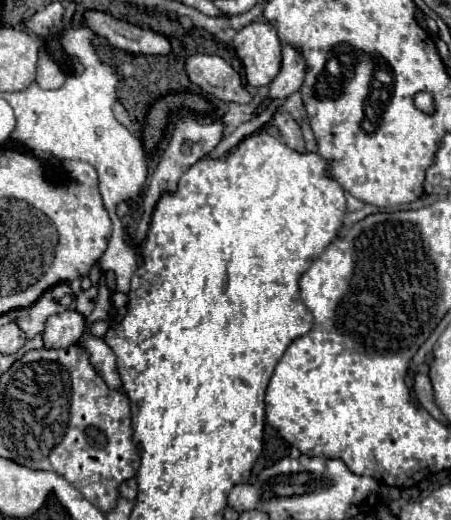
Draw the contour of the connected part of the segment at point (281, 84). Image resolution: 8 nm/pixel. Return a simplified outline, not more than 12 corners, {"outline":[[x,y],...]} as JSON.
{"outline":[[282,47],[282,69],[270,83],[270,101],[288,99],[302,87],[304,59]]}

